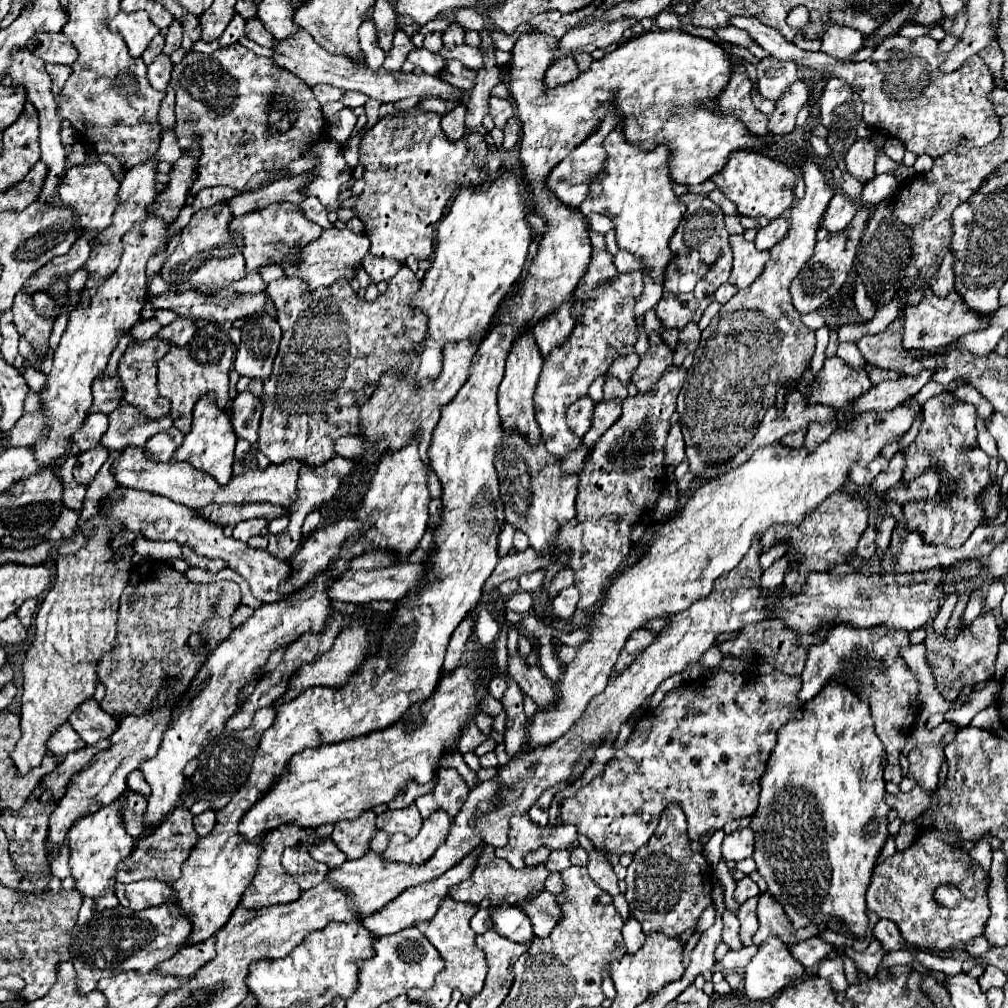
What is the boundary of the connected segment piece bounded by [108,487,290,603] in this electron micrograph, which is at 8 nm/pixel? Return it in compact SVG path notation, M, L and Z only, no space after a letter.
M122 487L122 489L116 489L108 497L108 515L122 521L128 531L142 533L150 541L170 541L172 539L172 541L178 541L180 545L192 547L198 555L206 555L212 559L214 557L224 559L230 569L234 569L248 581L252 595L256 599L260 599L262 603L274 603L274 601L282 599L282 595L278 593L278 585L290 575L290 565L286 561L278 561L268 551L252 549L244 541L226 537L224 527L206 519L200 513L200 509L192 509L192 507L174 503L168 497L160 497L160 495L154 495L148 491L136 491L136 489Z

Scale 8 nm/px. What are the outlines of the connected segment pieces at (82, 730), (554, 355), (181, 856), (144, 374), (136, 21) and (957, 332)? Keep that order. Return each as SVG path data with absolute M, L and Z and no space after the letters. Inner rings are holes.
M86 699L70 717L68 723L74 727L74 731L88 743L96 743L102 737L110 737L112 731L116 731L118 723L112 715L108 715L96 699Z
M642 271L620 273L608 283L602 281L596 289L592 289L590 297L584 299L576 329L544 359L540 381L534 393L534 407L546 449L558 459L564 459L568 451L582 445L582 439L574 431L570 431L566 423L566 409L588 393L592 381L604 375L616 357L628 355L634 349L634 303L636 297L642 293L642 287Z
M176 807L168 815L168 819L152 835L146 835L142 839L138 839L138 843L136 843L134 851L130 853L130 857L126 857L124 861L118 863L116 881L130 883L130 881L142 881L142 879L158 879L158 881L168 883L172 879L178 879L180 877L180 867L182 867L184 859L190 855L196 841L198 841L198 835L192 827L190 809Z
M148 339L148 341L132 341L130 347L126 349L124 357L120 359L118 365L118 375L122 379L124 385L124 401L134 405L136 409L140 409L144 415L148 415L150 419L160 419L164 415L170 413L170 401L162 399L156 387L156 369L158 369L158 361L168 353L170 345L166 341L160 339Z
M120 11L116 19L108 21L108 29L118 31L122 35L132 57L140 57L142 51L148 47L148 43L154 39L154 35L160 33L150 21L146 11L136 11L136 13Z
M922 287L922 291L924 291L922 301L918 305L906 305L904 309L902 345L910 351L912 349L924 349L930 353L942 351L944 347L956 343L962 335L980 331L980 327L984 327L984 323L988 323L990 319L968 311L968 307L964 307L964 301L960 299L960 295L956 295L956 291L950 291L946 297L936 297L928 287Z

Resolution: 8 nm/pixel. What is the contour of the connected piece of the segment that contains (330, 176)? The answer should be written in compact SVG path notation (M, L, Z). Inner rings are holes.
M234 43L230 47L220 47L216 49L212 55L204 55L204 53L196 53L196 51L188 51L184 55L184 59L180 63L174 65L172 69L172 81L170 85L176 91L176 139L182 151L188 151L188 147L194 143L194 139L200 141L200 149L202 155L198 162L198 179L191 188L190 193L196 195L198 191L206 189L206 187L216 187L216 185L226 185L232 189L246 189L246 183L250 181L250 177L254 173L258 173L260 169L274 169L280 171L284 169L290 161L306 157L306 155L316 155L320 157L320 165L312 171L314 179L310 185L306 185L306 195L314 195L320 199L320 203L330 209L330 211L338 211L340 207L340 191L342 187L350 181L352 173L346 167L344 161L344 145L338 141L332 141L326 135L326 119L322 115L320 103L314 99L312 89L302 81L296 79L296 75L292 75L290 71L284 71L280 67L276 67L272 63L272 59L268 57L258 57L256 53L248 51L246 47ZM274 95L286 95L296 99L298 109L292 111L290 119L292 119L292 129L286 133L270 133L266 127L266 109L272 105L272 97ZM248 135L248 143L244 147L238 149L240 139Z

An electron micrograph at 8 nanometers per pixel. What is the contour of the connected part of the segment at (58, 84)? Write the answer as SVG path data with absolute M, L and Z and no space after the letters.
M46 65L46 71L48 71L48 75L52 77L52 93L58 95L58 93L62 91L66 79L68 79L70 73L72 73L72 67L66 67L66 65L60 65L60 67L56 67L56 65Z

